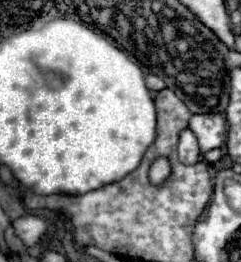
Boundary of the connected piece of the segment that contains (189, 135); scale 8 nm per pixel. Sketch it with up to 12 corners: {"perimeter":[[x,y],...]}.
{"perimeter":[[184,129],[178,159],[184,165],[198,163],[200,153],[194,133]]}

